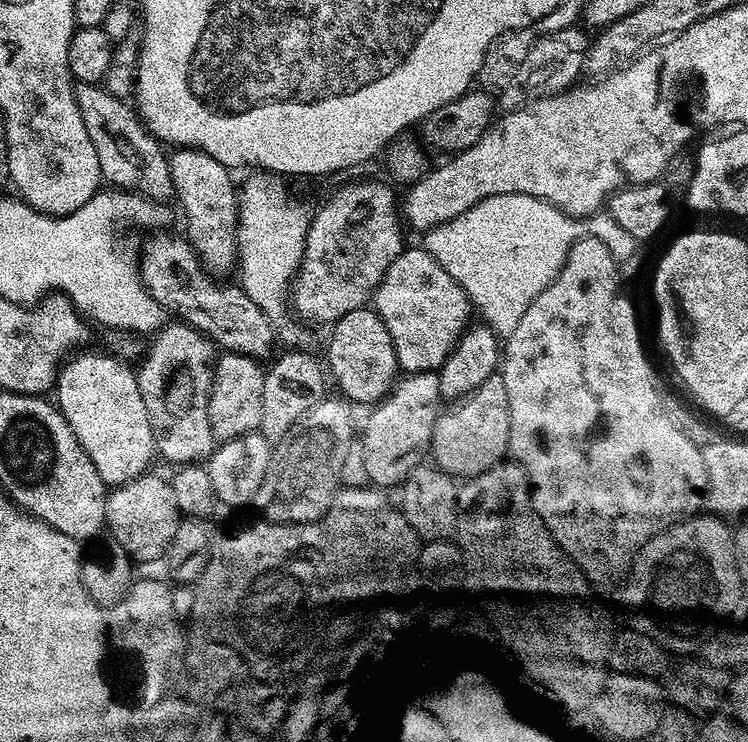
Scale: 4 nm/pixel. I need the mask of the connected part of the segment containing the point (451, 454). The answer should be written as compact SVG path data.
M493 374L474 386L465 396L457 396L437 411L432 427L431 463L453 478L477 476L505 459L509 432L510 414L506 402L506 386L500 375Z

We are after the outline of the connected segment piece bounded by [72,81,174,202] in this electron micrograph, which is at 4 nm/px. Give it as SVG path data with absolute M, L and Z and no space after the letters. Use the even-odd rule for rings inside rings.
M77 81L72 93L78 104L86 134L94 145L101 177L120 190L137 191L154 202L171 199L173 182L167 155L154 135L143 125L137 113L121 97L114 96L101 85Z

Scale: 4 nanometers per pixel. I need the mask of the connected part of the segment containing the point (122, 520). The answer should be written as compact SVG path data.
M152 475L136 476L124 484L115 485L104 498L104 522L107 531L133 558L159 557L176 529L178 513L168 481L163 475Z

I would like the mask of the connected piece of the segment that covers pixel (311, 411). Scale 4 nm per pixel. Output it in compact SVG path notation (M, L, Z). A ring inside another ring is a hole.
M333 394L325 400L316 398L301 411L295 420L287 425L288 428L280 436L280 441L271 445L266 470L258 482L250 499L251 506L257 508L259 515L275 524L308 524L311 520L319 520L332 501L334 485L338 480L338 459L336 447L347 438L352 430L353 405L349 401Z

